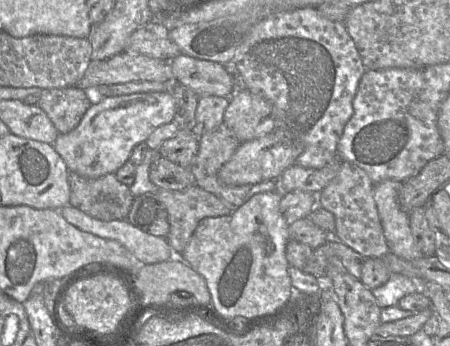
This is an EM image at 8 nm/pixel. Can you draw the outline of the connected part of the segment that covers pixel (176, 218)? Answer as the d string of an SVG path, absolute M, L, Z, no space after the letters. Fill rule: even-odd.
M197 185L182 191L160 189L156 195L168 213L170 229L166 239L171 248L179 253L183 252L203 219L232 212L219 198Z

